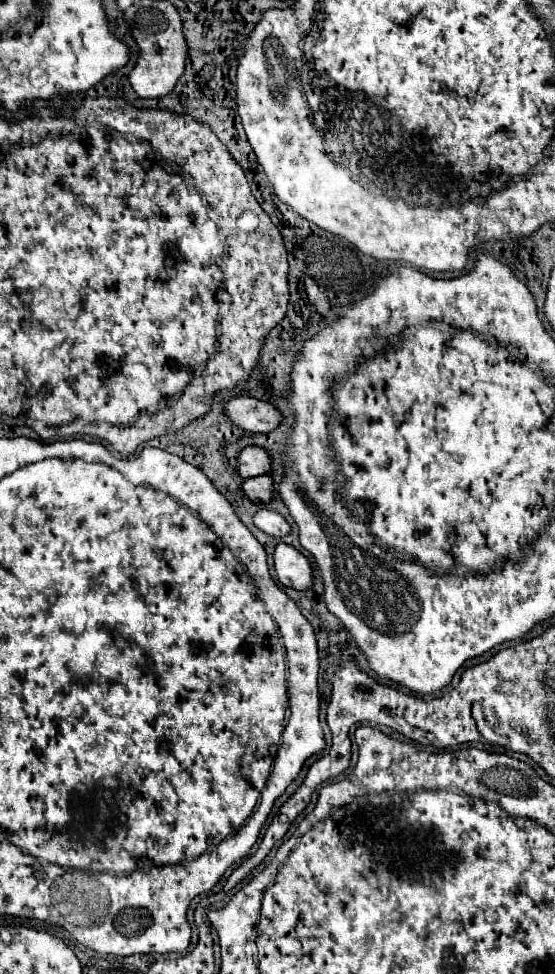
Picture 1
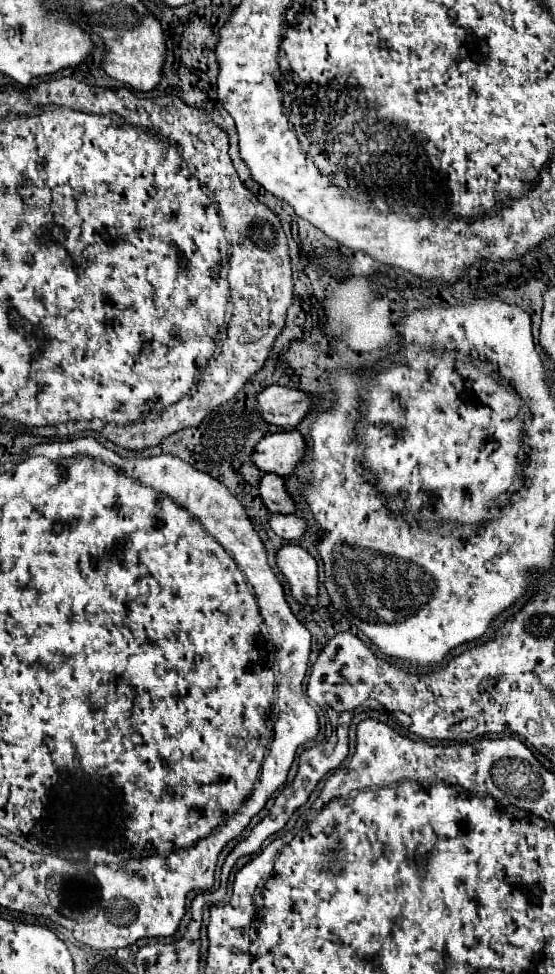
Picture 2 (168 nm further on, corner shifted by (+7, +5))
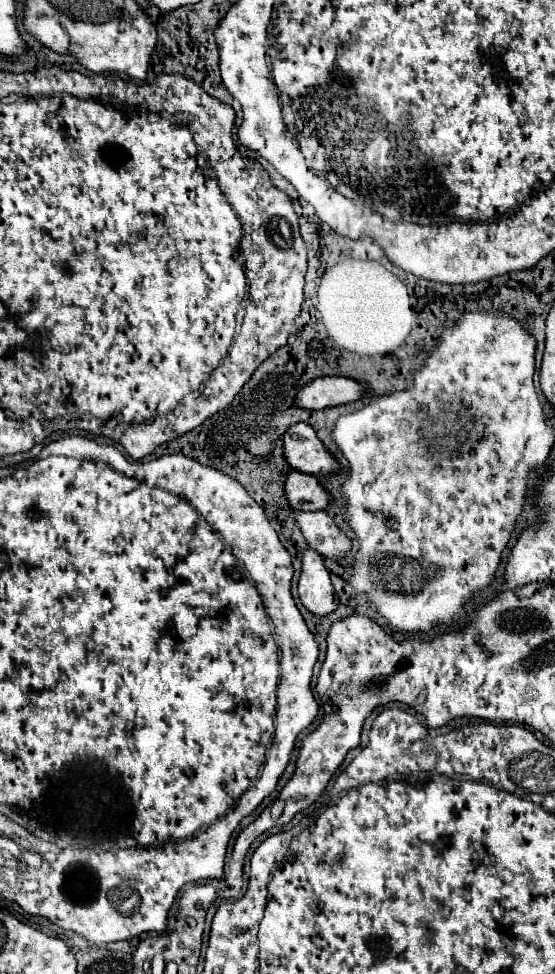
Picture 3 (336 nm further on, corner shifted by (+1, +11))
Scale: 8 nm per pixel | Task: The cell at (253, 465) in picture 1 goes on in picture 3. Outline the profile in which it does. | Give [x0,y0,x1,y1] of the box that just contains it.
[283,423,339,475]

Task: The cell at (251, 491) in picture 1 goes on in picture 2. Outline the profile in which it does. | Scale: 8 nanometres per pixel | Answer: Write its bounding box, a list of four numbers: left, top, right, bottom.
[259,473,297,515]

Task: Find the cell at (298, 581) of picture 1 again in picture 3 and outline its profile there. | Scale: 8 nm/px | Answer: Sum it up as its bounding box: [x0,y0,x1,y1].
[299,547,337,615]

